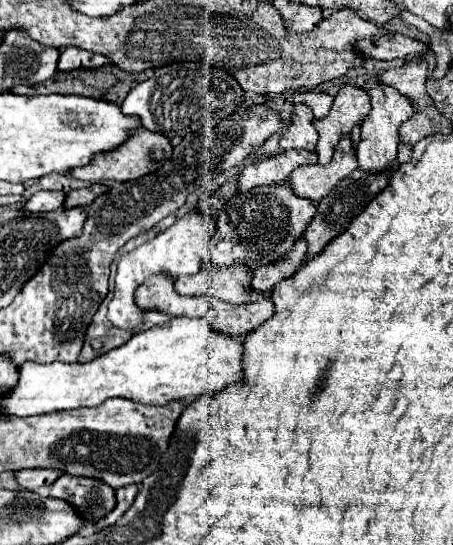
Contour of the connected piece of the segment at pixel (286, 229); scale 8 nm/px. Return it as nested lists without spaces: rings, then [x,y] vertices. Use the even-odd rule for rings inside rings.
[[[287,181],[281,185],[257,187],[257,193],[249,193],[247,197],[245,193],[235,195],[217,217],[217,231],[209,239],[209,265],[249,265],[249,269],[257,269],[285,257],[315,215],[311,207],[315,209],[315,203],[295,197]]]

